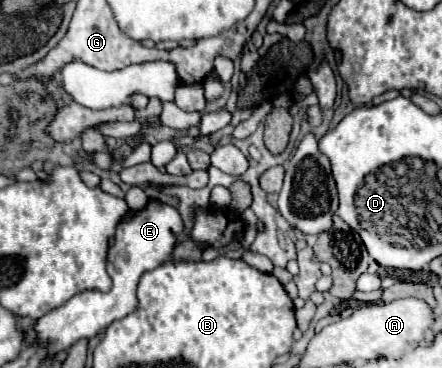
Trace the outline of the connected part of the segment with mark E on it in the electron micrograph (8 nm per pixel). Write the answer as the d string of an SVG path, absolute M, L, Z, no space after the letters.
M149 201L145 209L133 211L129 219L121 219L115 231L115 243L109 247L107 255L107 273L113 277L113 287L107 293L101 291L83 291L69 299L65 305L43 315L37 325L37 339L49 343L49 351L69 349L77 339L95 337L99 331L105 331L113 321L129 315L137 309L137 283L139 277L159 267L171 259L171 253L177 243L177 235L183 231L183 219L179 211L161 201Z

